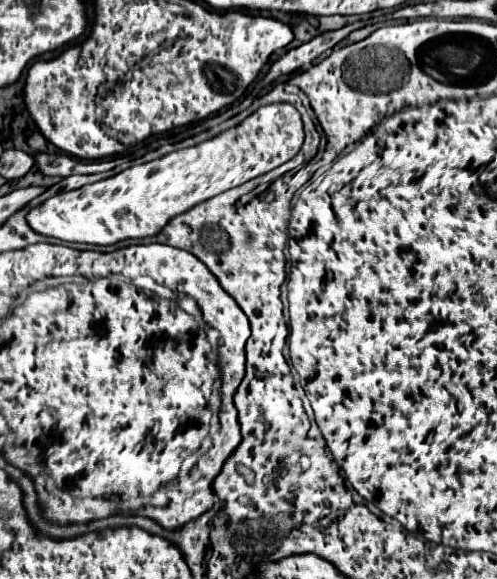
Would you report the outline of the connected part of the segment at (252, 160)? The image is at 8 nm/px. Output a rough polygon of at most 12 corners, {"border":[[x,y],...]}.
{"border":[[292,104],[32,208],[34,232],[110,246],[288,162]]}

